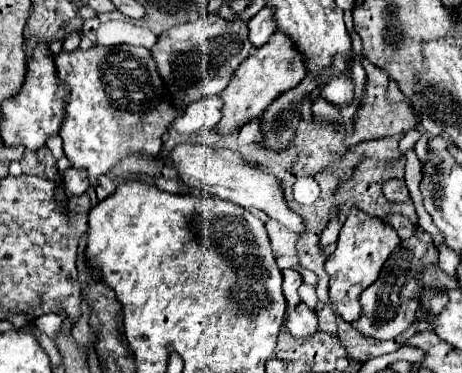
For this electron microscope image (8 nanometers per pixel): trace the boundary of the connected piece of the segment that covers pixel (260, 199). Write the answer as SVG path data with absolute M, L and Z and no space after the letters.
M180 143L170 151L170 163L178 171L178 177L184 185L200 187L200 189L208 191L210 195L232 201L232 203L236 203L244 209L254 207L254 209L266 213L270 219L284 225L286 229L290 229L294 233L304 233L304 229L306 229L304 219L286 205L284 193L282 193L282 187L280 187L278 179L274 175L270 175L266 171L260 171L254 165L250 165L238 151L212 149L208 145Z

